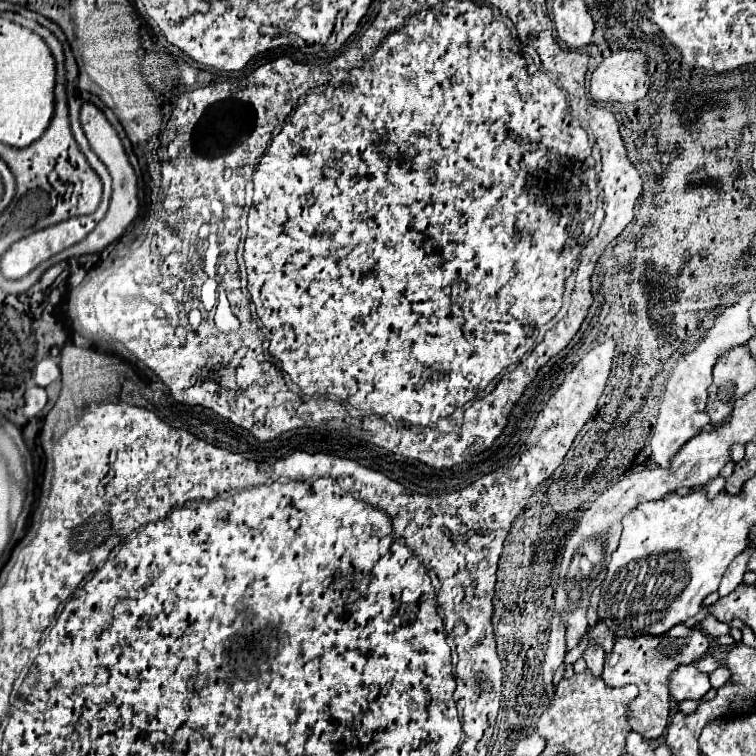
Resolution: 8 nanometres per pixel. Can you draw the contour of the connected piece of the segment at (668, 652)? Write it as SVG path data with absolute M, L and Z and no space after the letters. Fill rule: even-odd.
M684 623L674 625L664 635L638 635L638 637L618 637L614 649L606 655L606 665L602 679L606 685L622 687L634 683L640 693L628 705L628 723L634 731L642 733L644 739L656 739L664 733L670 713L670 693L668 693L668 675L678 665L694 663L708 651L708 635L700 627L686 627Z

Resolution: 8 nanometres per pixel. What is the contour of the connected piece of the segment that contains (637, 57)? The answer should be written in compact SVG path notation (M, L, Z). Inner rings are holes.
M618 51L594 69L590 95L594 101L634 103L646 95L648 85L646 55L640 51Z

